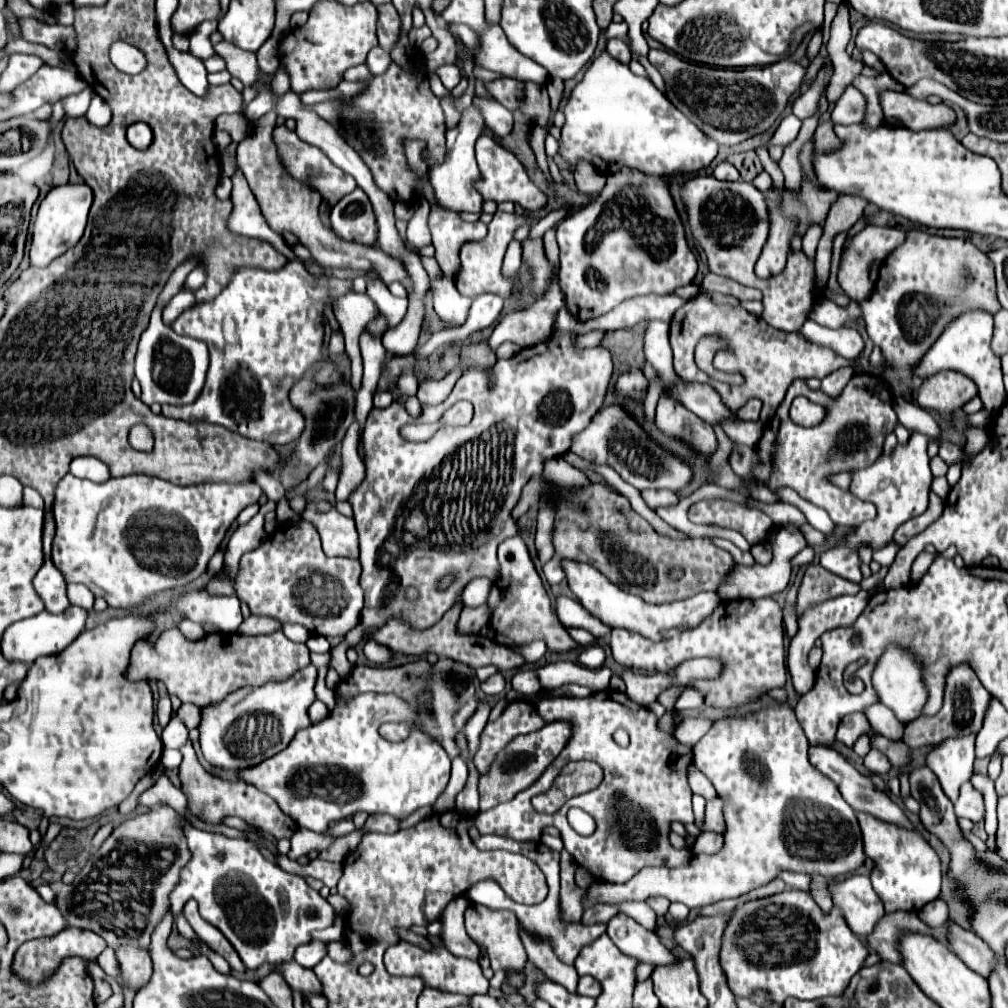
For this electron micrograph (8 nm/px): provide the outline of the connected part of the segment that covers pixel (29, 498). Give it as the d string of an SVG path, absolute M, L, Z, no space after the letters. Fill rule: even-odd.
M24 487L23 504L33 504L35 508L43 508L43 498L33 488Z

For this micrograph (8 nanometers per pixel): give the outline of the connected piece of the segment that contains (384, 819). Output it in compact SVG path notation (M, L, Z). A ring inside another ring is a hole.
M373 814L367 818L363 830L367 832L397 832L399 830L399 820L391 818L391 816L383 816L383 814Z

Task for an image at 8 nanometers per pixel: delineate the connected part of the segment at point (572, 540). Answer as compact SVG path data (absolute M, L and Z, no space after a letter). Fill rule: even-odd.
M589 484L583 490L575 492L563 492L557 498L557 518L555 518L555 534L553 534L555 550L565 560L575 562L587 562L595 566L603 576L607 576L609 582L617 584L621 590L627 590L631 594L641 596L649 604L667 604L681 598L691 598L699 590L713 590L717 592L723 578L735 568L735 560L727 550L721 550L713 546L707 538L689 538L689 540L669 540L659 536L655 530L651 532L651 524L641 518L633 508L629 506L629 500L623 494L617 494L601 484ZM681 568L683 574L683 586L679 578L671 578L671 570Z

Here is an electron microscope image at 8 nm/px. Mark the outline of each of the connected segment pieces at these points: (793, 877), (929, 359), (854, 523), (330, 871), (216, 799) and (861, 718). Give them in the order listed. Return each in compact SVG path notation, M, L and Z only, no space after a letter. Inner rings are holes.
M781 872L781 880L789 886L789 888L795 888L795 890L809 890L809 882L811 882L811 876L809 874L797 874L797 872Z
M967 310L959 318L955 318L943 334L935 340L935 344L919 358L919 362L913 366L913 374L919 378L927 378L931 374L937 374L941 370L955 370L965 374L977 384L979 398L985 404L985 410L989 414L995 414L1001 410L1001 406L1007 402L1007 394L1003 390L1003 372L1001 372L1001 356L995 356L991 350L991 338L993 338L993 316L985 310Z
M855 374L835 402L829 402L821 390L809 390L803 380L795 380L769 422L775 434L771 444L771 460L767 460L767 448L759 448L757 444L757 462L753 470L747 476L743 476L743 482L759 484L769 490L785 486L793 488L801 498L827 510L835 526L857 528L861 522L875 518L875 504L853 496L849 490L841 490L839 486L831 484L829 478L833 474L865 468L871 462L875 462L875 458L879 458L883 452L883 442L887 434L895 432L897 424L899 418L893 408L893 394L881 376ZM795 396L805 396L811 402L829 406L827 418L813 428L793 424L789 420L789 406Z
M279 856L279 866L291 874L299 874L299 876L310 876L317 880L321 880L325 886L333 888L337 886L339 878L341 878L341 864L339 862L324 861L315 858L309 861L309 864L299 864L297 860L289 860L287 856Z
M187 740L181 746L181 754L183 754L183 762L179 766L179 778L183 782L183 790L189 794L189 812L199 814L203 820L217 824L223 816L239 816L259 828L263 828L265 832L273 834L277 840L279 838L291 838L291 834L297 830L297 824L291 816L283 814L277 806L277 802L263 794L259 788L247 784L247 782L227 782L221 778L211 776L197 760L195 750L191 746L191 740Z
M855 712L855 714L847 714L841 724L839 724L839 730L837 730L837 740L841 740L843 744L847 744L849 748L853 746L853 742L863 734L863 732L871 732L871 726L865 718L865 714L861 712Z

